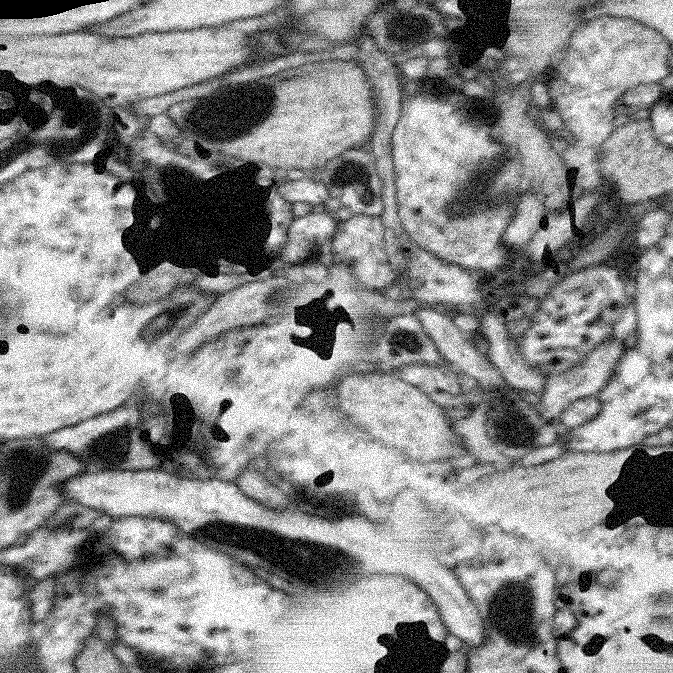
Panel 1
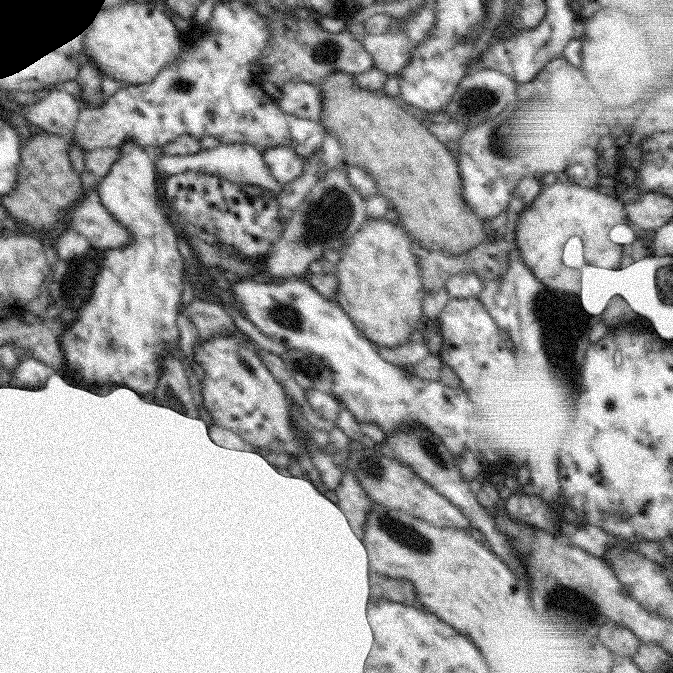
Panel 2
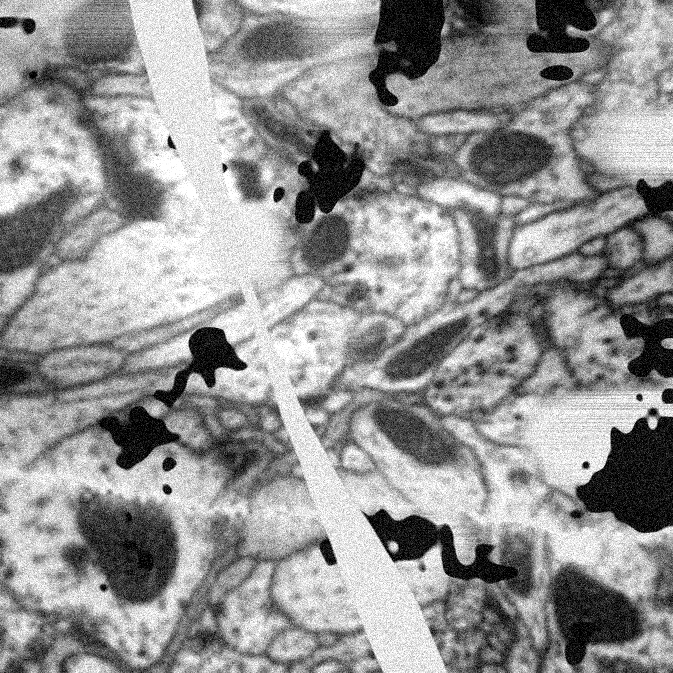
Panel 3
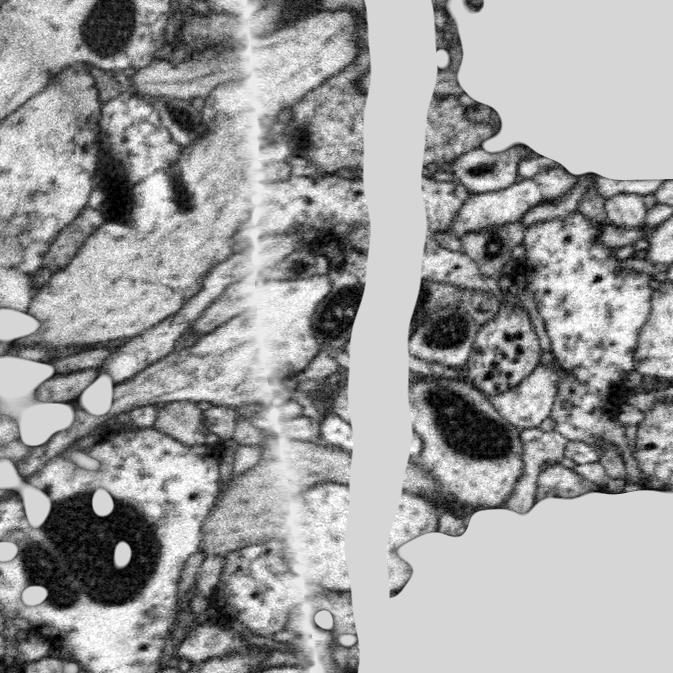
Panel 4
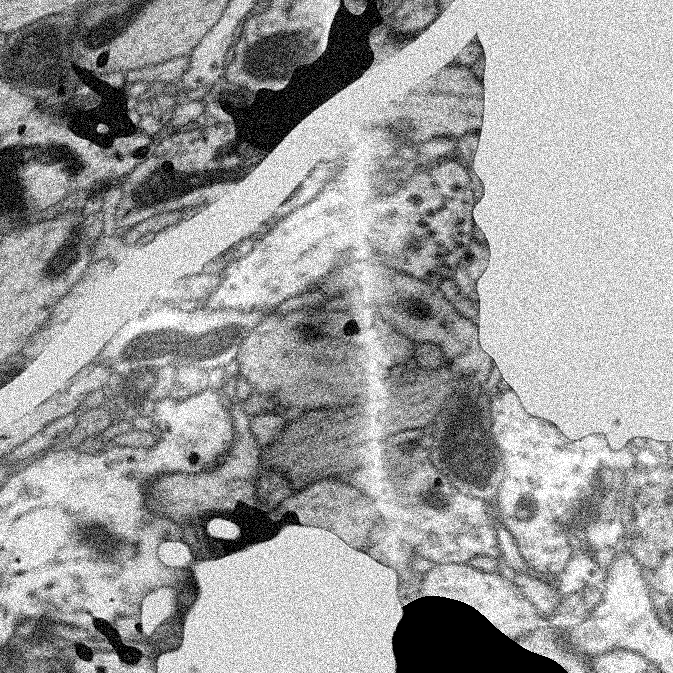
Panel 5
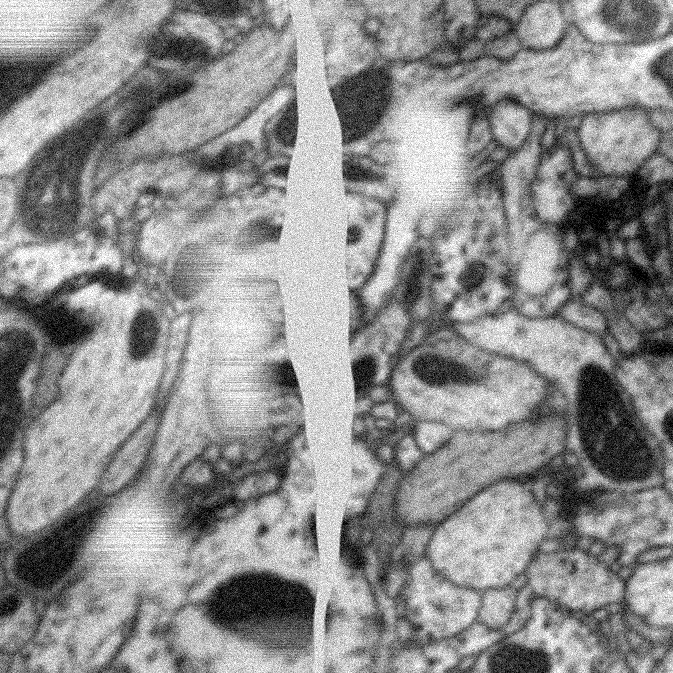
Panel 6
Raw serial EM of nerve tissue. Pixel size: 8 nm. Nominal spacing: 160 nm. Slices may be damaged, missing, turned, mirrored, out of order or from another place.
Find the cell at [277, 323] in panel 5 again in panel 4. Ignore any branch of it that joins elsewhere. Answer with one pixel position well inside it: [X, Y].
[479, 459]

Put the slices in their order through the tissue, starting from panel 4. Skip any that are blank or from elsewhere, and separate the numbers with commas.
4, 3, 6, 5, 2, 1

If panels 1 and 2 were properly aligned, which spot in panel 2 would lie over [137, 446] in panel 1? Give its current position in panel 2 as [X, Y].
[524, 525]

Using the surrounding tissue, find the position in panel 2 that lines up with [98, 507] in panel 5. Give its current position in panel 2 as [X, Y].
[583, 426]

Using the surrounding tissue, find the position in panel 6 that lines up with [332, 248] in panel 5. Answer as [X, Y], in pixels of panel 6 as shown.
[401, 282]

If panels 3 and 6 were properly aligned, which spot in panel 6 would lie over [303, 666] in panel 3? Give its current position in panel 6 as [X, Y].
[513, 604]

